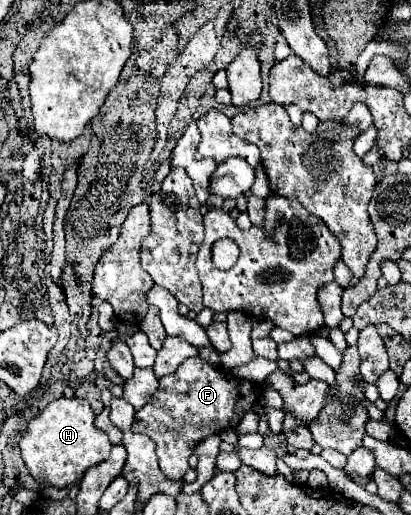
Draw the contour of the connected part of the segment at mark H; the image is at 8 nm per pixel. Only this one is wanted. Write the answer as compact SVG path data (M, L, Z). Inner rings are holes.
M58 398L50 402L34 420L30 420L20 440L20 452L32 478L40 486L56 488L80 482L88 468L98 466L108 458L110 448L108 436L94 426L94 412L82 398Z

